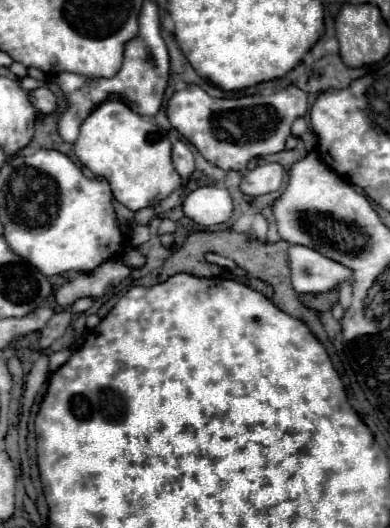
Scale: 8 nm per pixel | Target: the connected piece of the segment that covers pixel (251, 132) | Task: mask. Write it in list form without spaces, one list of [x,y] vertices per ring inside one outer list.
[[[198,85],[176,91],[166,107],[170,125],[192,143],[206,161],[224,171],[246,171],[252,157],[264,157],[284,151],[294,119],[308,111],[308,95],[290,85],[274,95],[250,95],[236,99],[216,99]]]

